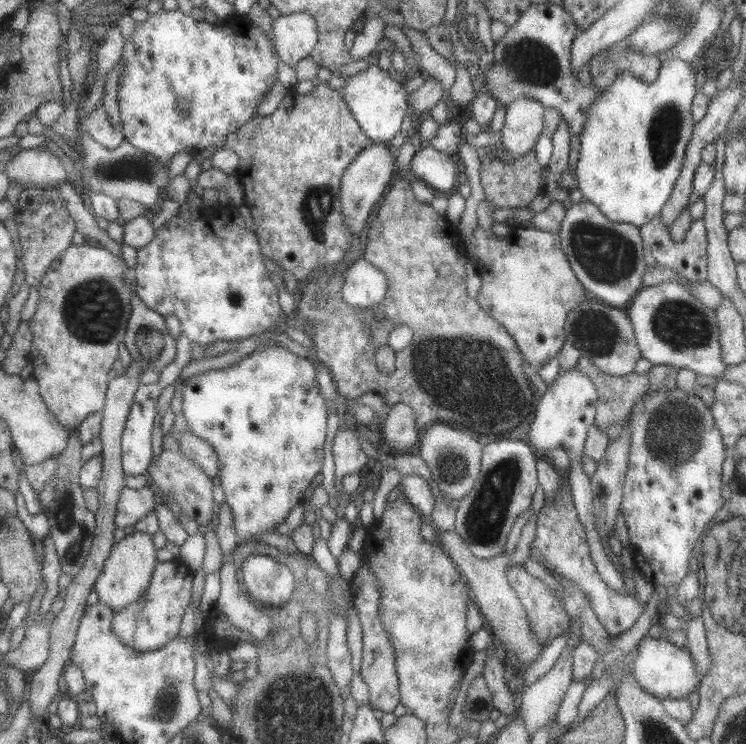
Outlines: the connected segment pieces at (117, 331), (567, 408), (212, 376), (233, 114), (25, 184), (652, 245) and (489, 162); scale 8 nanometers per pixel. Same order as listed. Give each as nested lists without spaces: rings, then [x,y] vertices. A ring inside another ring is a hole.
[[[84,243],[72,245],[59,257],[40,288],[40,302],[31,319],[35,334],[32,360],[35,364],[34,378],[40,383],[42,396],[54,411],[58,420],[69,429],[76,429],[90,414],[103,412],[107,405],[110,372],[120,358],[120,346],[125,342],[129,324],[133,317],[135,290],[127,283],[134,277],[128,264],[106,247],[97,248]]]
[[[576,368],[562,372],[552,384],[547,385],[546,391],[542,394],[538,404],[536,404],[534,420],[530,425],[530,442],[528,444],[536,454],[546,456],[548,451],[556,449],[564,450],[568,454],[571,466],[566,477],[570,486],[570,496],[572,496],[572,504],[574,504],[576,516],[585,531],[589,555],[604,584],[610,587],[612,591],[626,594],[627,588],[624,585],[624,579],[622,579],[622,575],[616,569],[616,566],[608,559],[606,550],[603,547],[604,543],[602,543],[602,539],[600,539],[600,535],[596,531],[591,478],[584,473],[582,465],[587,432],[589,426],[592,426],[595,421],[596,403],[597,390],[589,376],[582,374]]]
[[[274,347],[272,349],[266,349],[263,351],[256,351],[254,354],[247,356],[239,362],[238,364],[233,364],[228,368],[218,369],[218,370],[209,370],[200,374],[200,376],[194,376],[194,378],[188,379],[185,382],[185,385],[180,390],[183,393],[183,413],[185,414],[186,420],[189,422],[190,431],[192,431],[196,436],[207,440],[212,447],[216,447],[216,450],[220,452],[220,465],[222,465],[222,474],[220,474],[221,479],[221,487],[223,488],[225,495],[227,496],[227,503],[233,509],[234,517],[236,518],[236,531],[238,531],[238,539],[241,545],[245,545],[249,542],[256,542],[258,537],[262,537],[262,535],[266,535],[268,533],[278,533],[278,527],[280,525],[284,525],[286,520],[288,520],[288,516],[292,514],[292,510],[298,506],[298,504],[303,505],[304,499],[306,498],[306,492],[310,490],[310,486],[312,486],[312,482],[314,482],[314,478],[322,473],[322,468],[324,468],[324,456],[326,456],[326,440],[328,440],[328,418],[330,418],[331,410],[329,403],[326,399],[326,396],[322,394],[322,388],[318,383],[318,370],[316,370],[316,366],[314,366],[314,362],[309,360],[308,357],[302,357],[291,350],[288,350],[284,347]]]
[[[180,9],[164,10],[158,14],[150,16],[150,19],[144,23],[138,24],[136,33],[127,39],[127,44],[124,50],[124,63],[126,63],[125,72],[122,73],[119,82],[118,101],[121,107],[121,121],[126,132],[127,141],[134,144],[138,148],[145,150],[147,153],[158,157],[163,163],[172,162],[172,158],[182,152],[182,150],[189,150],[196,153],[206,148],[225,147],[227,138],[235,133],[242,125],[248,124],[253,117],[258,115],[257,108],[260,106],[262,99],[268,94],[268,91],[276,84],[278,80],[278,55],[277,48],[270,36],[266,35],[266,31],[248,20],[247,17],[239,17],[239,19],[232,22],[225,22],[223,25],[208,24],[203,20],[197,18],[196,14],[189,16],[184,14]]]
[[[50,148],[22,149],[7,166],[8,174],[24,189],[60,188],[70,182],[66,166]]]
[[[660,214],[645,222],[639,227],[639,231],[643,240],[644,262],[647,269],[653,266],[661,266],[662,268],[670,268],[675,274],[679,274],[681,278],[685,278],[690,282],[706,281],[708,241],[702,219],[691,222],[682,242],[672,240],[669,227],[664,224]]]
[[[533,151],[523,157],[513,159],[511,163],[504,163],[492,156],[481,159],[481,185],[485,192],[485,199],[495,208],[527,208],[540,194],[543,194],[544,176],[543,166],[539,164]]]

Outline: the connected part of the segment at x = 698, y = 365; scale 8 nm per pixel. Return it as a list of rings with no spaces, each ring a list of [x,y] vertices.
[[[678,281],[643,287],[627,310],[641,357],[653,365],[693,370],[696,375],[717,377],[727,369],[722,360],[721,340],[715,310],[704,306],[688,287]]]

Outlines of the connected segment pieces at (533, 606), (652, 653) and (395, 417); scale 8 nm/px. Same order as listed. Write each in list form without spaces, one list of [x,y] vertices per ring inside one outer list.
[[[521,564],[509,566],[507,579],[527,612],[529,627],[543,646],[569,630],[569,614],[542,579],[534,578]]]
[[[649,635],[643,636],[638,643],[636,654],[629,658],[630,672],[635,681],[647,693],[659,698],[670,697],[682,700],[699,690],[701,676],[696,670],[689,650],[684,647],[676,646],[668,642],[665,638],[653,638]]]
[[[402,403],[395,404],[390,407],[383,423],[383,441],[388,443],[392,450],[400,452],[400,455],[408,455],[420,440],[420,434],[415,428],[415,414],[412,408]]]

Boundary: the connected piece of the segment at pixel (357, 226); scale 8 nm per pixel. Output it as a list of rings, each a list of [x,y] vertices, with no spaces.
[[[373,142],[353,162],[353,165],[346,171],[346,178],[343,180],[342,202],[344,203],[343,213],[346,215],[350,228],[355,233],[364,230],[368,222],[372,222],[374,208],[378,206],[378,200],[382,198],[386,186],[392,180],[394,172],[394,157],[388,143]]]

